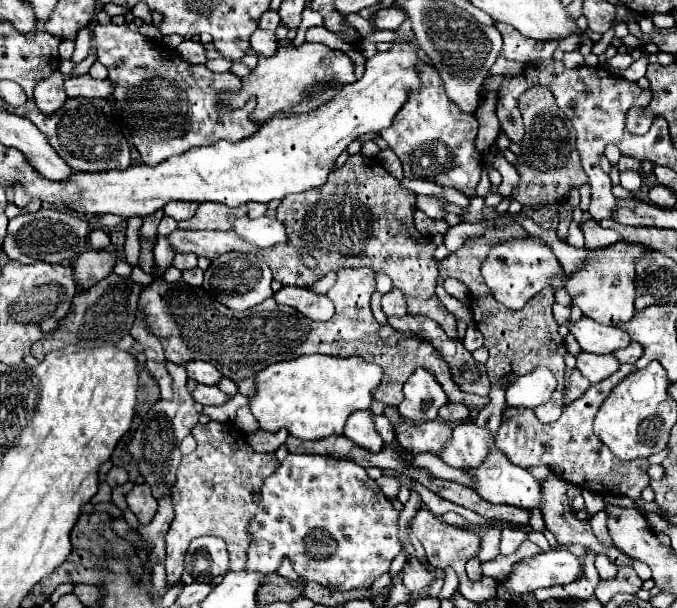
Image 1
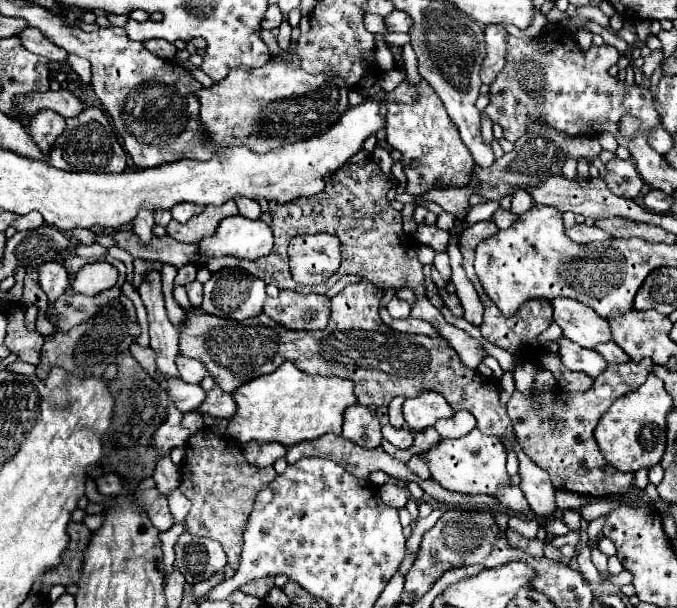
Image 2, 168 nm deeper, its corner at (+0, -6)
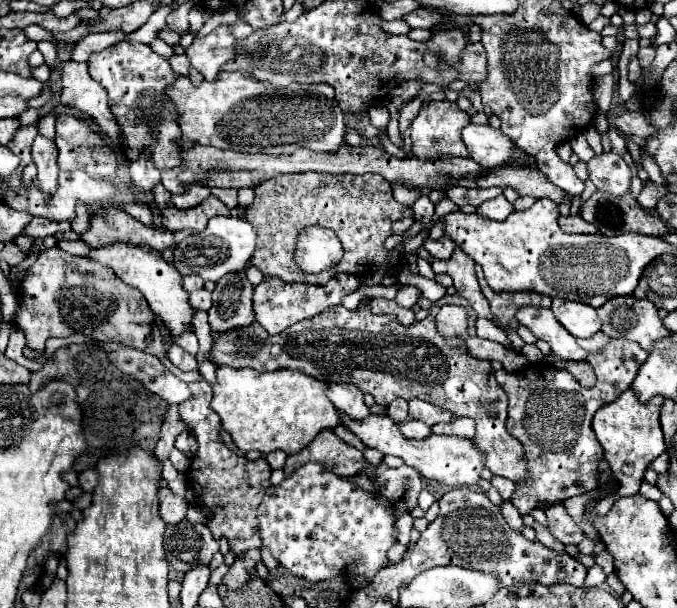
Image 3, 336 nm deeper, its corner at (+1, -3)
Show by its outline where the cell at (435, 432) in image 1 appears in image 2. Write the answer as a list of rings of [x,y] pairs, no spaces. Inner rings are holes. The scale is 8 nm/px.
[[[395,397],[389,405],[389,419],[391,419],[391,425],[393,427],[403,427],[405,425],[405,419],[403,419],[403,413],[399,409],[399,397]]]

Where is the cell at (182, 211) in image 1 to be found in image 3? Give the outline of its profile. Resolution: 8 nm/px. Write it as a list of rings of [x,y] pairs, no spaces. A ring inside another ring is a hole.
[[[194,184],[192,188],[188,188],[184,196],[172,196],[172,204],[178,210],[190,210],[190,208],[196,208],[200,202],[204,202],[208,196],[210,196],[210,190],[206,186]]]

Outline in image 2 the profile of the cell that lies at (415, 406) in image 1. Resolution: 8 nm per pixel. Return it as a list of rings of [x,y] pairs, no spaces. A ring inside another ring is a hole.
[[[423,391],[419,397],[405,401],[403,415],[405,415],[409,429],[423,431],[423,429],[435,425],[439,419],[453,417],[455,411],[439,393]]]

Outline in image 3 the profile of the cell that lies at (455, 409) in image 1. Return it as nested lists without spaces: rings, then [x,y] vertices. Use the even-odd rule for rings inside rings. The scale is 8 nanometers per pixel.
[[[456,418],[450,424],[436,424],[432,426],[434,434],[450,434],[450,436],[468,436],[474,438],[476,424],[472,418]]]

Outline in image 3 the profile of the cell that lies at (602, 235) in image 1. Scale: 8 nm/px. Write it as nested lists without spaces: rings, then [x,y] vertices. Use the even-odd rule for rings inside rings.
[[[566,216],[566,218],[558,218],[558,224],[564,232],[570,232],[570,234],[596,234],[598,228],[594,224],[588,224],[586,220],[582,220],[582,216]]]

